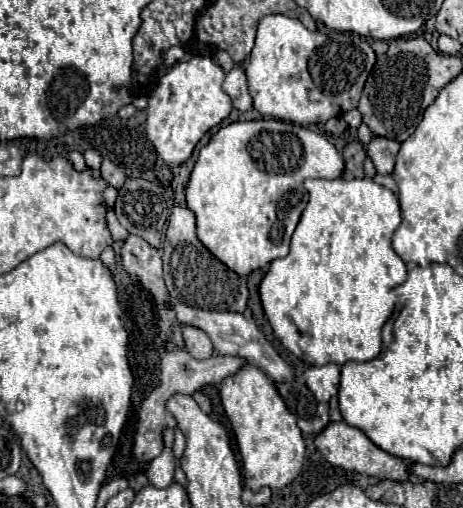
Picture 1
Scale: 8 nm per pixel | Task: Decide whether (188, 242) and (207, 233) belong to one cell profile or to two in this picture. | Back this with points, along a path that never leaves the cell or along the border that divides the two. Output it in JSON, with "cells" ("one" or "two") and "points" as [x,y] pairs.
{"cells":"two","points":[[184,205],[188,206],[188,209],[196,216],[197,236],[202,245],[224,263],[227,268],[235,271],[238,275],[247,276]]}

